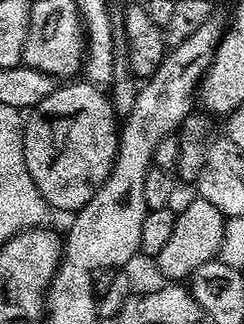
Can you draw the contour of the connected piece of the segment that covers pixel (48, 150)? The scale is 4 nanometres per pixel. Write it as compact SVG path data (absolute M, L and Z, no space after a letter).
M68 81L31 108L29 115L24 124L24 156L38 193L49 208L80 211L98 193L116 160L118 118L109 96L87 81Z

